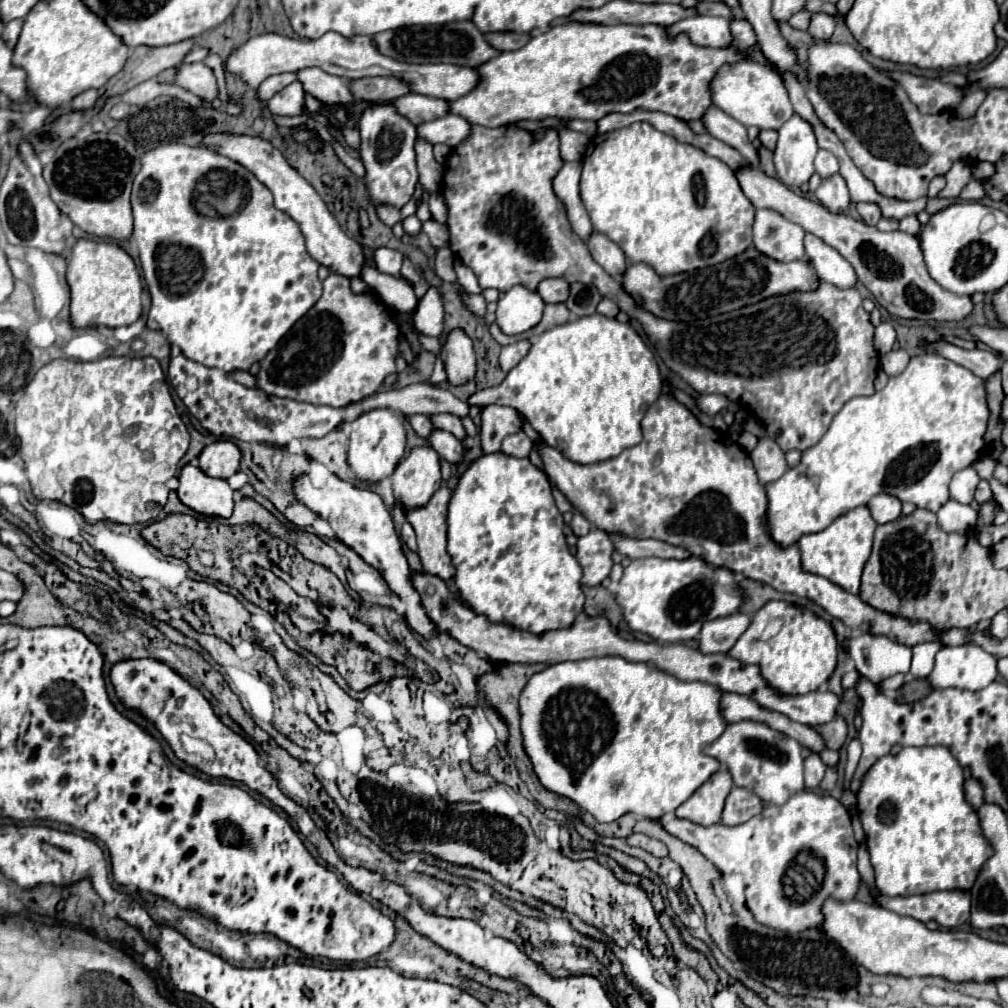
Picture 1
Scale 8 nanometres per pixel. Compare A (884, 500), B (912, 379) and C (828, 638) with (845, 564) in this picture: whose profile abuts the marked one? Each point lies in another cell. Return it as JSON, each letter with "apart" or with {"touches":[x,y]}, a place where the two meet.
{"A":{"touches":[870,514]},"B":{"touches":[831,523]},"C":"apart"}

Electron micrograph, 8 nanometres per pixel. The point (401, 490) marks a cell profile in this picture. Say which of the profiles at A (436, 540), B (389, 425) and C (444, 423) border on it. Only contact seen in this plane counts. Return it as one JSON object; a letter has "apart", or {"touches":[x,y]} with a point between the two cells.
{"A":{"touches":[427,501]},"B":{"touches":[397,465]},"C":"apart"}

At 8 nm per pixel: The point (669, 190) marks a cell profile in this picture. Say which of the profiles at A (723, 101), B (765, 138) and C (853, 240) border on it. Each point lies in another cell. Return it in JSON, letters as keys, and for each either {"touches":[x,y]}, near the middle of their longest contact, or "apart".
{"A":"apart","B":"apart","C":{"touches":[743,192]}}

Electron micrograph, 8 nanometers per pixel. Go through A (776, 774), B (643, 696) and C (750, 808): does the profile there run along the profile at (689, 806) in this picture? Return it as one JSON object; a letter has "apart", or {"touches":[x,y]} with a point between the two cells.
{"A":{"touches":[729,773]},"B":{"touches":[696,788]},"C":{"touches":[723,803]}}

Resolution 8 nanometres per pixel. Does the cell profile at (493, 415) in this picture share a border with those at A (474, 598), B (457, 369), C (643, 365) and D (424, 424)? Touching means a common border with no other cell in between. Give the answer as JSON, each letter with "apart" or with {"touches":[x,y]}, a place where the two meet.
{"A":{"touches":[492,452]},"B":"apart","C":{"touches":[502,405]},"D":"apart"}

